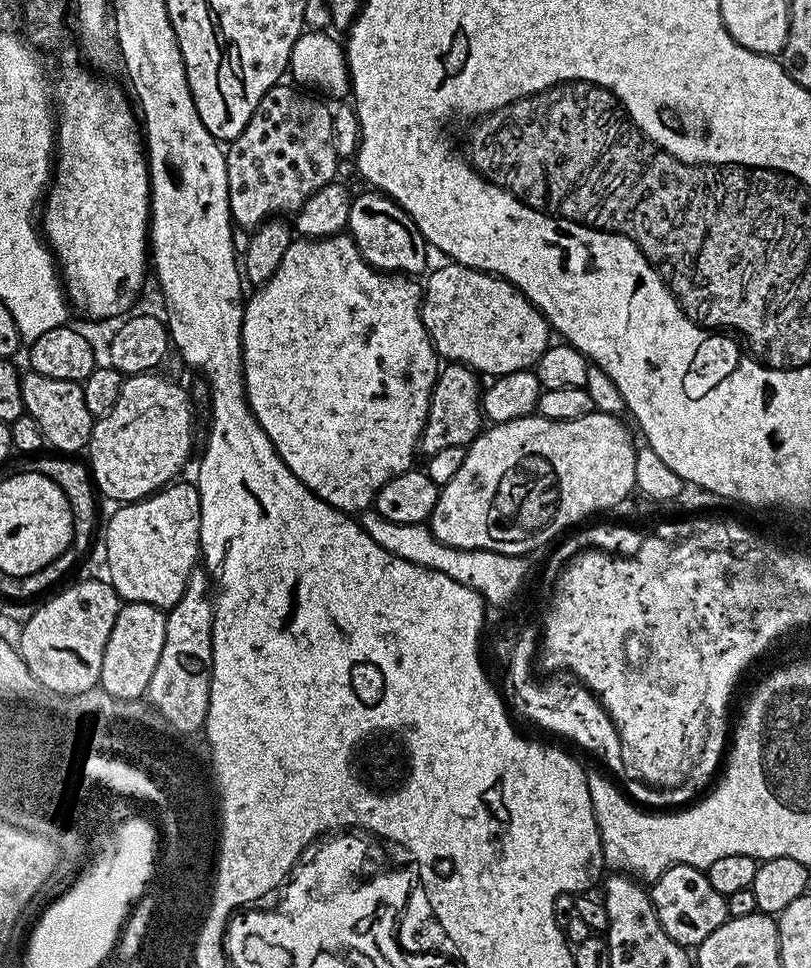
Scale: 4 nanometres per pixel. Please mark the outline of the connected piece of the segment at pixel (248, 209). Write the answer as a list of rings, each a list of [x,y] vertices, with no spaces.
[[[287,83],[275,84],[262,94],[246,130],[226,148],[230,210],[241,229],[254,230],[269,218],[299,212],[310,194],[337,179],[331,110],[323,99]]]

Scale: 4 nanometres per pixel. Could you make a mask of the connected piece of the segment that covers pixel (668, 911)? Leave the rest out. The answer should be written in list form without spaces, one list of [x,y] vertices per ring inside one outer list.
[[[685,864],[667,868],[658,879],[651,881],[650,895],[658,922],[662,922],[662,930],[666,930],[666,934],[670,934],[674,942],[689,950],[710,938],[710,934],[714,934],[718,926],[730,919],[726,897],[718,894],[714,886],[710,886],[707,871],[699,868],[691,868]]]

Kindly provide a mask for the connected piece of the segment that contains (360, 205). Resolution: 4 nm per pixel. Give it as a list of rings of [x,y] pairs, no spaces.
[[[364,191],[368,192],[362,193],[361,196],[353,195],[346,229],[347,235],[355,240],[364,261],[389,274],[416,274],[412,272],[420,271],[423,273],[429,267],[430,245],[410,218],[410,214],[406,214],[402,206],[383,192]]]

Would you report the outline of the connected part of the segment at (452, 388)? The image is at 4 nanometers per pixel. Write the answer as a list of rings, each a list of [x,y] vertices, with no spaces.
[[[448,362],[439,369],[436,385],[432,387],[428,420],[424,424],[424,433],[420,435],[419,451],[425,457],[438,454],[438,450],[446,450],[446,446],[464,448],[480,435],[486,424],[480,380],[481,377],[464,364]]]

